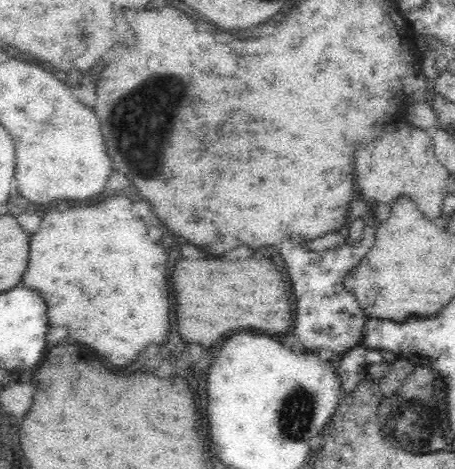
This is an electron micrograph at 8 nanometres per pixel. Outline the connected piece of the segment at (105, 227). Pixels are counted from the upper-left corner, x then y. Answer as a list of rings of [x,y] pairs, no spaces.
[[[111,196],[103,200],[95,201],[97,204],[87,204],[87,206],[53,206],[49,208],[49,212],[43,216],[43,222],[39,226],[39,230],[31,236],[31,252],[29,252],[29,262],[26,271],[23,273],[21,284],[33,290],[39,290],[41,296],[45,298],[45,302],[49,304],[49,320],[51,326],[59,326],[59,328],[67,328],[69,336],[75,336],[77,342],[91,346],[95,352],[99,352],[99,356],[105,356],[113,366],[127,366],[131,364],[149,344],[163,344],[169,336],[169,282],[167,282],[167,254],[165,248],[161,248],[159,244],[151,242],[147,236],[147,228],[136,216],[133,211],[133,201],[123,196]]]

